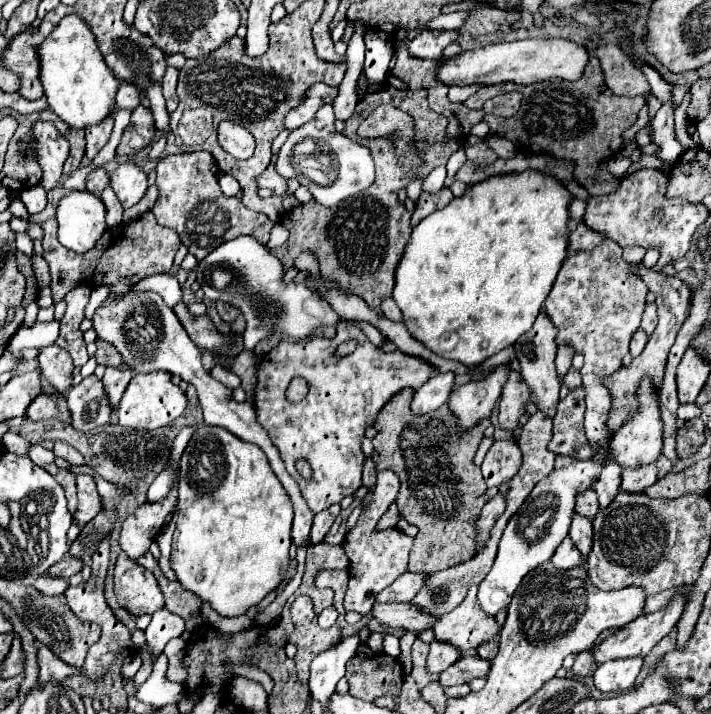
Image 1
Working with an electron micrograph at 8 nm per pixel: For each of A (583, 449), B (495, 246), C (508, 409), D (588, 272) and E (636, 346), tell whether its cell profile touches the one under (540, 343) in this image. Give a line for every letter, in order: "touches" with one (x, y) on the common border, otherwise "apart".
A: touches (556, 409)
B: touches (528, 329)
C: touches (528, 386)
D: touches (553, 325)
E: apart

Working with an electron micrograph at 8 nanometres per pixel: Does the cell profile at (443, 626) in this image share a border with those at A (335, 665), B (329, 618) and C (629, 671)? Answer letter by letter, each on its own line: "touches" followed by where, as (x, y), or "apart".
A: apart
B: apart
C: apart

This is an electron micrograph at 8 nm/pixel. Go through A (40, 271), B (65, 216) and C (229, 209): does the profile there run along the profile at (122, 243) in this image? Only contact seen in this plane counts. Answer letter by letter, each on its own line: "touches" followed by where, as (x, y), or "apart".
A: touches (48, 269)
B: touches (73, 250)
C: touches (166, 227)

